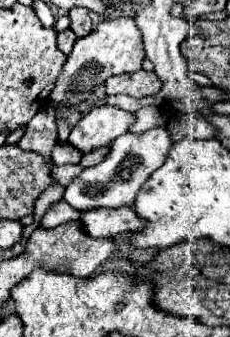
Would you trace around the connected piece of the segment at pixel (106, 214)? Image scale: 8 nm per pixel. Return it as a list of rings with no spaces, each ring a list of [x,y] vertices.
[[[133,207],[91,209],[81,213],[85,231],[91,237],[115,237],[121,231],[139,231],[147,221],[135,213]]]

